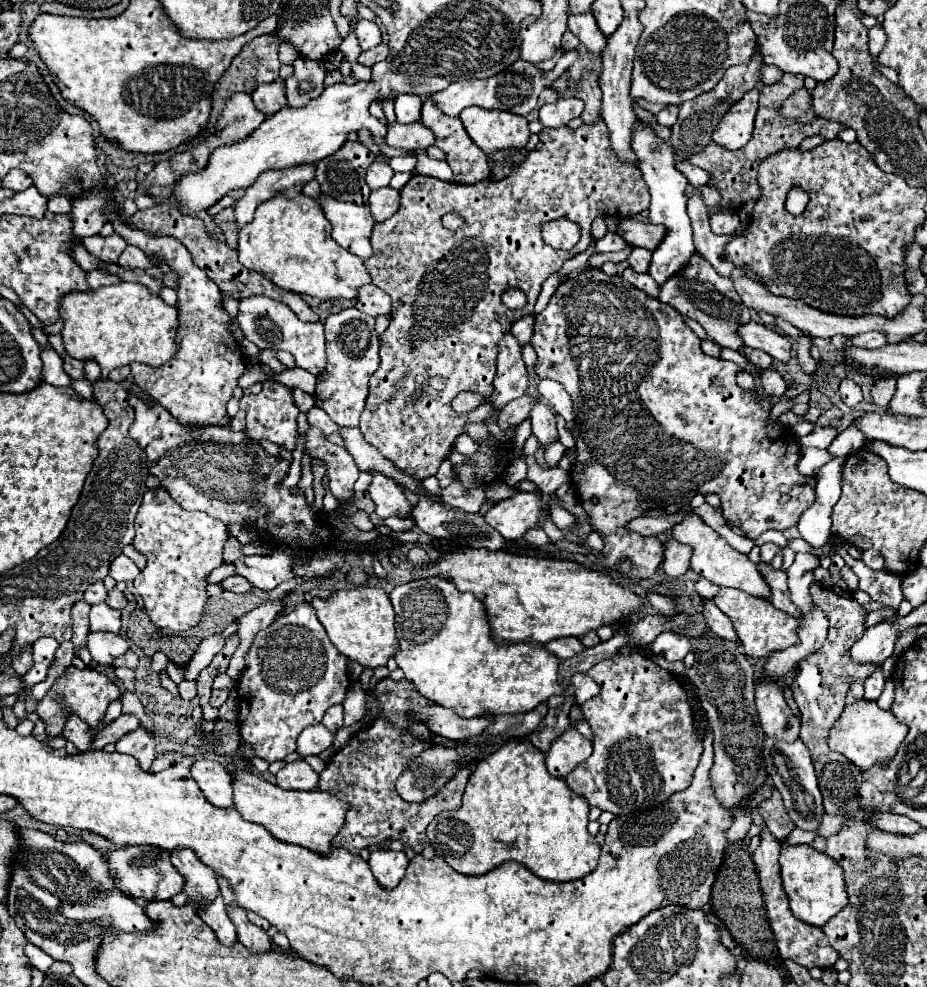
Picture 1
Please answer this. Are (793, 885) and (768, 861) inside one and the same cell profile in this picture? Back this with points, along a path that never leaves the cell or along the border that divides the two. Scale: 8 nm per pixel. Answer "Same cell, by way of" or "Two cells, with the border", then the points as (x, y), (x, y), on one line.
Two cells, with the border (783, 844), (779, 855), (779, 863), (781, 866), (782, 886), (785, 895), (788, 897), (790, 910), (798, 920), (818, 928), (822, 927)

